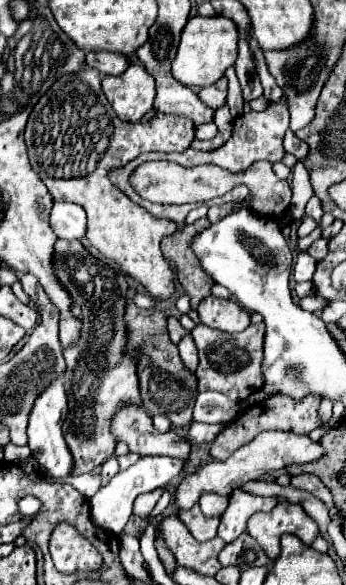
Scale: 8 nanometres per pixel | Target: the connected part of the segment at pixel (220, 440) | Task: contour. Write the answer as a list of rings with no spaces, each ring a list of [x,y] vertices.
[[[285,394],[269,396],[267,400],[263,400],[263,404],[251,406],[249,410],[245,410],[243,414],[239,414],[231,424],[227,424],[223,428],[223,432],[211,444],[211,458],[215,458],[215,460],[227,460],[237,448],[241,448],[243,444],[251,442],[257,434],[261,434],[265,430],[293,430],[295,434],[309,434],[311,430],[315,430],[315,428],[321,426],[319,402],[321,402],[321,398],[317,398],[313,394],[307,394],[301,400],[289,398]]]

